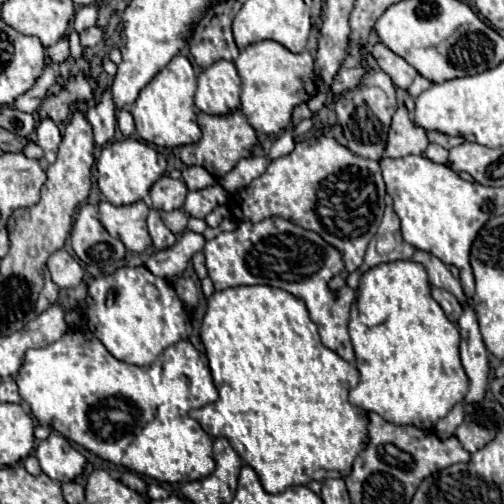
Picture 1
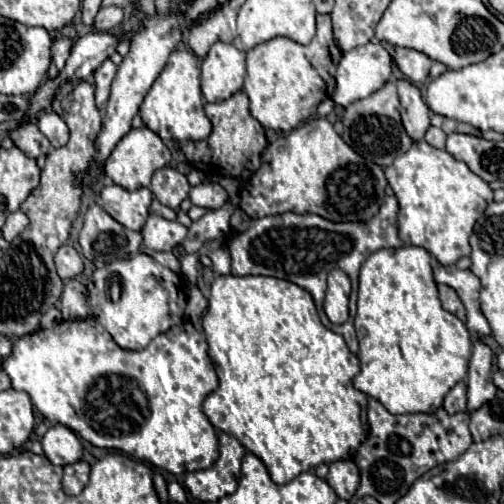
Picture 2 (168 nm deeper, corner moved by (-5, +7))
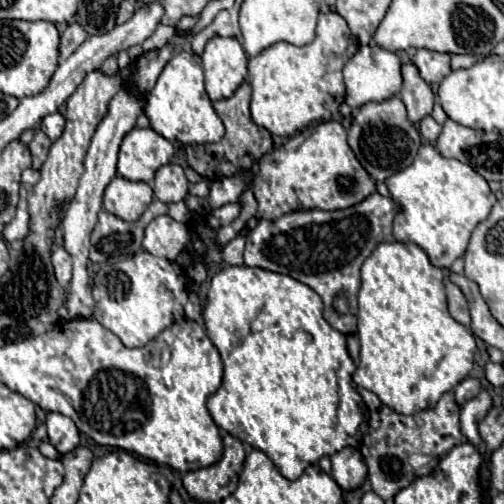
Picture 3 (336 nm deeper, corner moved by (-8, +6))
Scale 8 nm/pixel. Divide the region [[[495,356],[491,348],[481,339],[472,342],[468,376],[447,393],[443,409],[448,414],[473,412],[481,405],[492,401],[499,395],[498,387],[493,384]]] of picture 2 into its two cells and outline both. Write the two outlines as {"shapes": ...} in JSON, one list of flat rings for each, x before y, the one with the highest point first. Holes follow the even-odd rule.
{"shapes":[[[481,339,472,342,472,353,469,360,467,387,467,410,473,412,481,405,492,401,499,395,498,387,493,384,495,356,491,348]],[[460,381,447,393,443,401,443,409,448,414,464,413,467,410,467,387,465,381]]]}

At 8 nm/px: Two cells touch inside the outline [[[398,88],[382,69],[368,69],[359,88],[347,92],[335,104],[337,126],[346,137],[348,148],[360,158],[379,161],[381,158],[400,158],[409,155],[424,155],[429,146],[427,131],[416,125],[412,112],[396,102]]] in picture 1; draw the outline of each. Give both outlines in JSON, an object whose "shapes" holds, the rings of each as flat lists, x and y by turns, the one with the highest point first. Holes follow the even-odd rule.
{"shapes":[[[378,68,368,69,359,88,347,92,343,98,336,101,337,126,342,126,340,132,348,140,347,147,356,156,376,161,383,158,392,118,399,104,399,101,396,102,396,92,399,93,399,90,386,72]],[[398,104,392,118,383,158,424,155,427,146,427,131,413,121,410,108,406,110,406,106]]]}

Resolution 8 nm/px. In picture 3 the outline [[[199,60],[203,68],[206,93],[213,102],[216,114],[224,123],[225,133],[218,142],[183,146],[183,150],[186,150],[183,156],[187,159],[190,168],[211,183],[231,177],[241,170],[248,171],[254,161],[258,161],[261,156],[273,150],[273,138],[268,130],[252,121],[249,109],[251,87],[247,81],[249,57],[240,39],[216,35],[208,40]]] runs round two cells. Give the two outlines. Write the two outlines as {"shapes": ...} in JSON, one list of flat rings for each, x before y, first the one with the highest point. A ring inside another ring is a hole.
{"shapes":[[[216,35,208,40,199,60,206,93,213,103,230,98,242,82,247,81,249,57,236,37]],[[245,81,230,98,217,100,213,103,216,114,224,123,224,137,218,142,209,144,183,146,183,150,186,150,186,154,183,152,183,156,187,159,189,167,210,183,221,180,221,178,231,177,241,170,248,171,254,161,258,161,261,156,273,150,273,138,270,132,252,121,249,109,250,102,251,87,250,83]]]}

